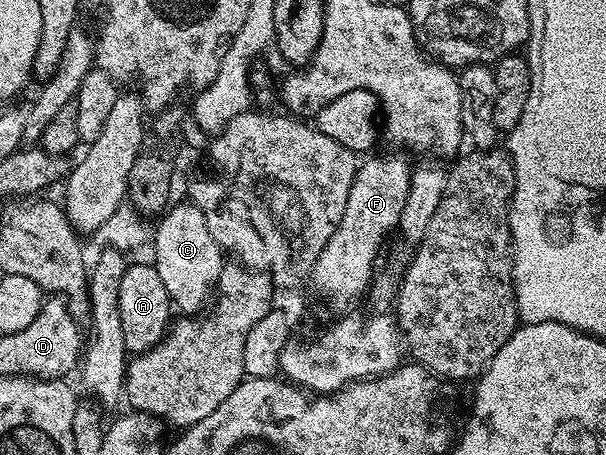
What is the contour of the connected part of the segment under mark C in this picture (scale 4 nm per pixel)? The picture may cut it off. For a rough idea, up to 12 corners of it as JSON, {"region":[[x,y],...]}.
{"region":[[171,204],[152,264],[173,308],[198,315],[224,271],[200,207]]}

